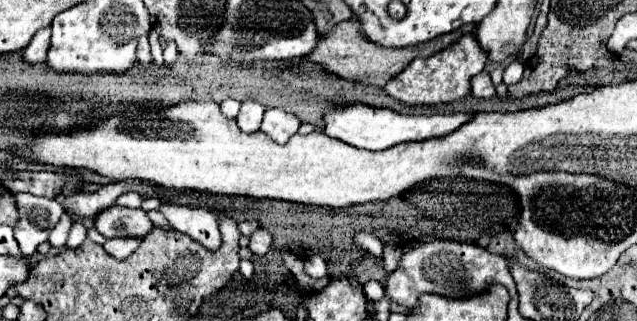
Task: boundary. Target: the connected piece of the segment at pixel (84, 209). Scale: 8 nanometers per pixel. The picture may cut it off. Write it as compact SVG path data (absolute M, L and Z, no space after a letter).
M126 181L126 183L110 183L100 187L94 193L70 193L64 199L64 211L72 215L72 219L94 219L100 211L112 207L118 199L118 195L128 193L128 191L138 191L144 197L154 197L160 187L150 185L150 183L140 183L140 181Z

